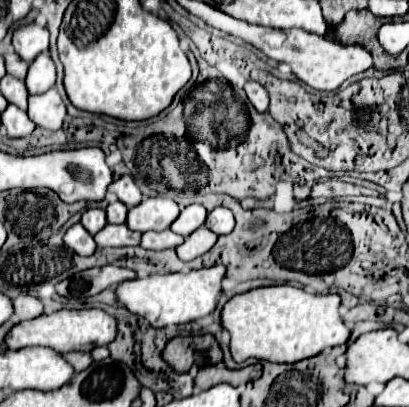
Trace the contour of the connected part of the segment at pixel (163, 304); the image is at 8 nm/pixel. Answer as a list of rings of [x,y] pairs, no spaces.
[[[214,265],[208,269],[188,271],[188,273],[166,273],[166,275],[148,275],[144,279],[122,281],[116,287],[116,299],[130,313],[144,317],[152,327],[168,327],[196,321],[210,315],[216,309],[218,297],[222,293],[220,281],[226,275],[226,267]]]

